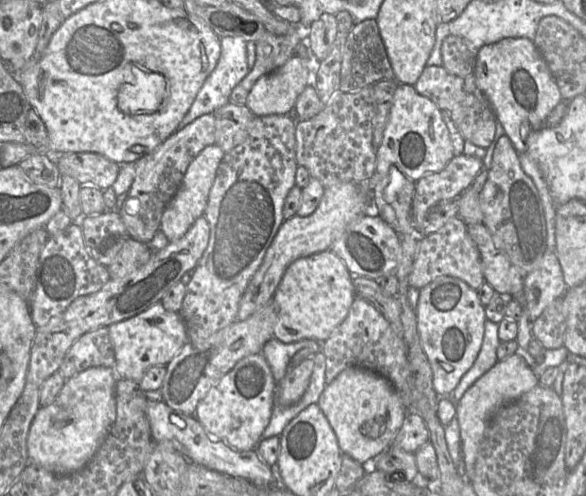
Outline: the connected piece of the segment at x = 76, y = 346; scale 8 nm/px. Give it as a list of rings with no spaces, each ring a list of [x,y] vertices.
[[[102,326],[81,335],[69,348],[59,367],[68,379],[90,367],[112,367],[115,358],[108,327]]]

